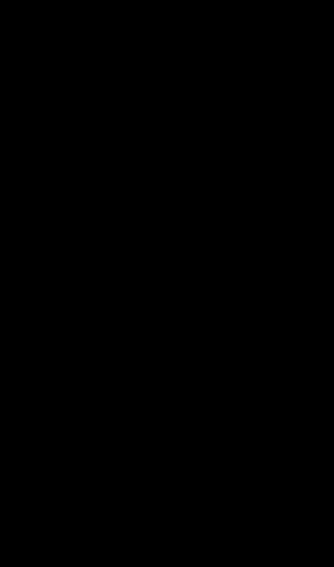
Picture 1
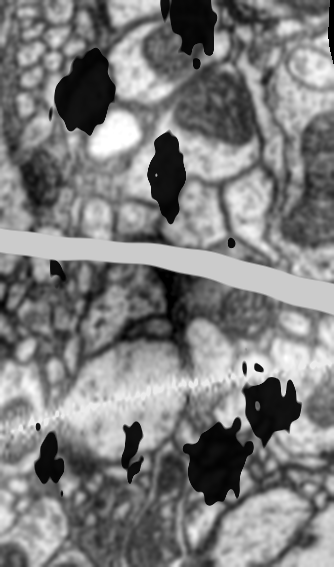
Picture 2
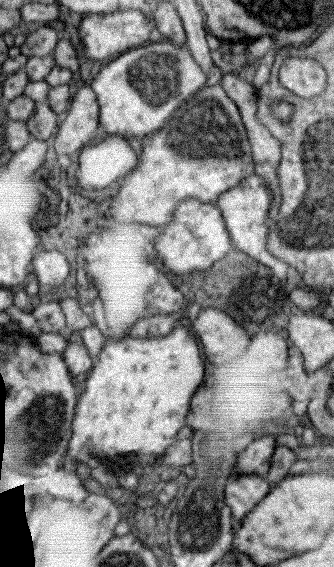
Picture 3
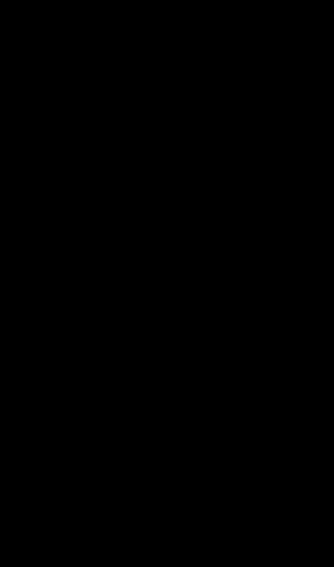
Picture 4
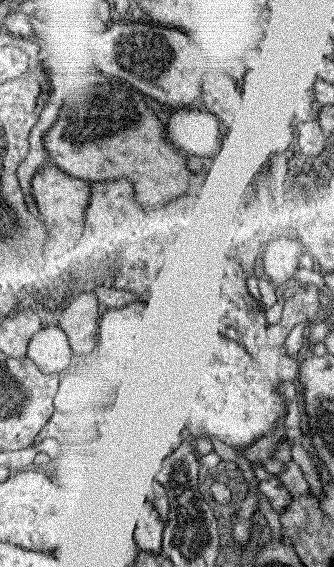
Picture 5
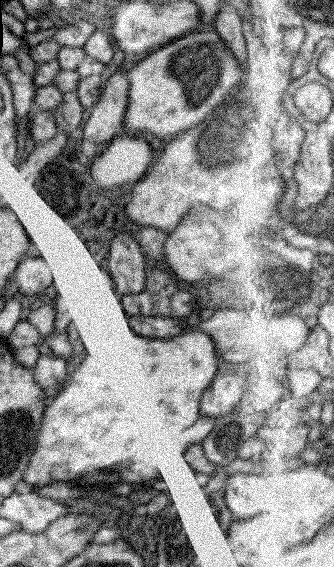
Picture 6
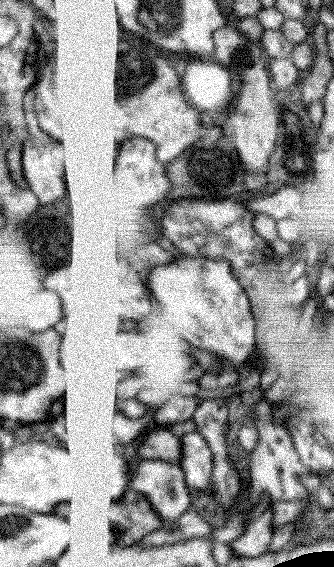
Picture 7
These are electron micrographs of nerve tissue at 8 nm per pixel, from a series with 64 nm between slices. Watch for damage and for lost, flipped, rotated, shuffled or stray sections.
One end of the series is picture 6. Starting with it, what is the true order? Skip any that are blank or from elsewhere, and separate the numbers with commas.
6, 3, 2, 5, 7

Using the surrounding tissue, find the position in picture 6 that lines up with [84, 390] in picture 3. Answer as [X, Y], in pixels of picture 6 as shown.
[53, 409]

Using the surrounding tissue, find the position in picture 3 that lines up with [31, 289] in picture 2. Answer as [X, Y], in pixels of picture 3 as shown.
[47, 294]

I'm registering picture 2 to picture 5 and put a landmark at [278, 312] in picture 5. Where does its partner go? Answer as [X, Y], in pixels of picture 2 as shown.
[61, 319]

